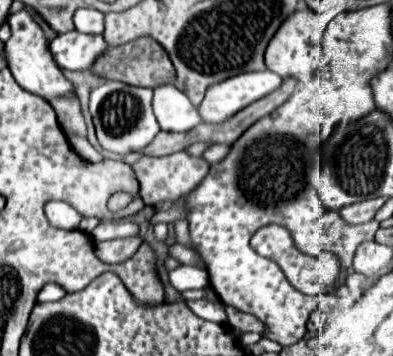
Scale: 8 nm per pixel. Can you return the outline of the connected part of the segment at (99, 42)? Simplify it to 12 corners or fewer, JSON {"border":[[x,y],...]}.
{"border":[[59,34],[49,50],[63,70],[89,70],[109,46],[101,34]]}

